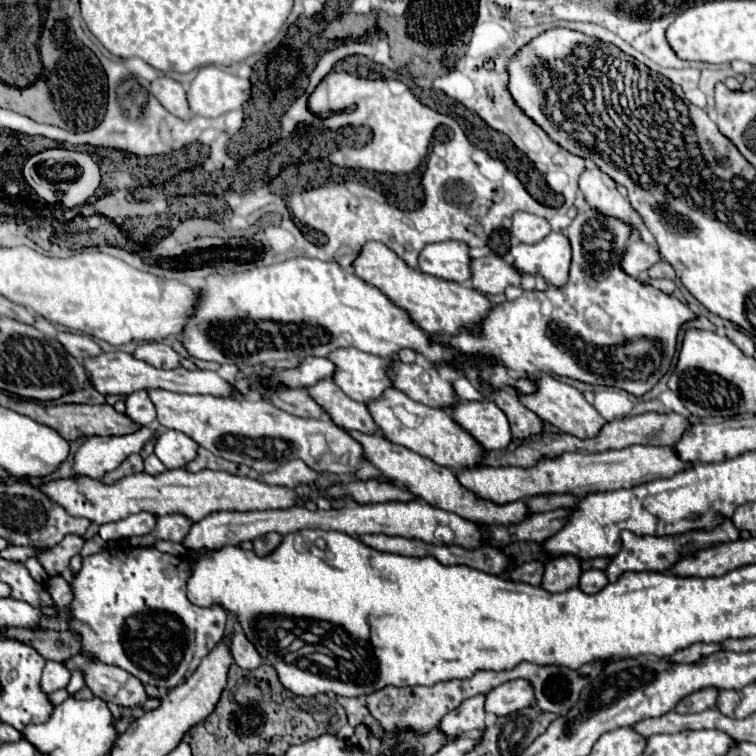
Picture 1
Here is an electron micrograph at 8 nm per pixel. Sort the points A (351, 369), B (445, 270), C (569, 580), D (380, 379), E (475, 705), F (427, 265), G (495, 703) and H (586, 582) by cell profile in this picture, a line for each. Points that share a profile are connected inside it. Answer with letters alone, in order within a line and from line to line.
A D
B F
C
E
G
H

